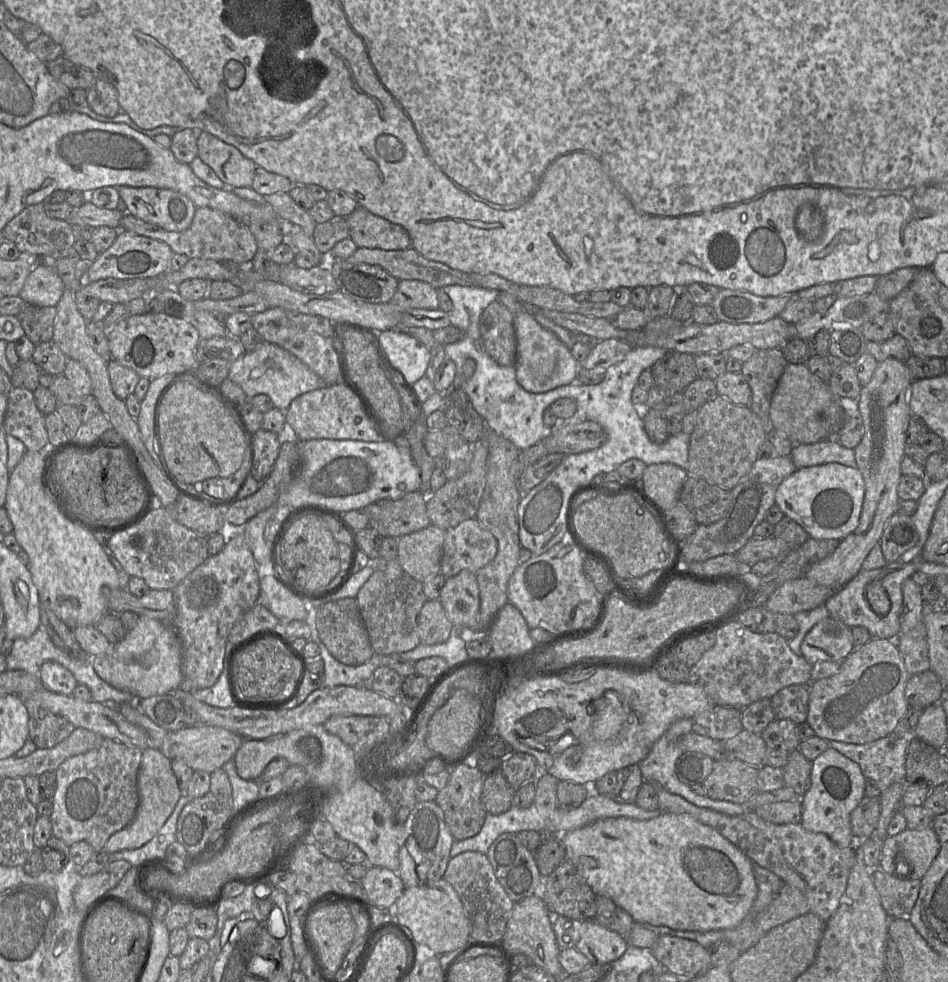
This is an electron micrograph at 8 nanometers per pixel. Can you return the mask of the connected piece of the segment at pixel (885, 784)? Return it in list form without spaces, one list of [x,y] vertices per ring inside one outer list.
[[[894,733],[865,744],[848,744],[839,741],[829,741],[832,748],[857,763],[866,779],[875,782],[882,792],[894,783],[905,781],[906,749],[915,738],[914,734],[895,735]]]

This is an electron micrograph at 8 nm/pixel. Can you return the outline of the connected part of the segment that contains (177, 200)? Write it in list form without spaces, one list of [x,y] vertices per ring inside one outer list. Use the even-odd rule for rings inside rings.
[[[114,187],[117,189],[120,199],[124,202],[126,213],[159,226],[171,232],[182,232],[187,230],[193,221],[196,207],[190,199],[170,189],[155,187]]]

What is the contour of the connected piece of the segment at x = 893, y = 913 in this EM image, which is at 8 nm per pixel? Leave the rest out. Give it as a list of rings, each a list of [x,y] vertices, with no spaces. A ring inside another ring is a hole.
[[[879,867],[870,870],[881,904],[890,918],[908,916],[919,895],[921,879],[900,878]]]

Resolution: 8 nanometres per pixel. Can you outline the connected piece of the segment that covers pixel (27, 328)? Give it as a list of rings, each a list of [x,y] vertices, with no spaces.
[[[26,307],[16,315],[25,335],[34,344],[52,340],[55,325],[56,307]]]

